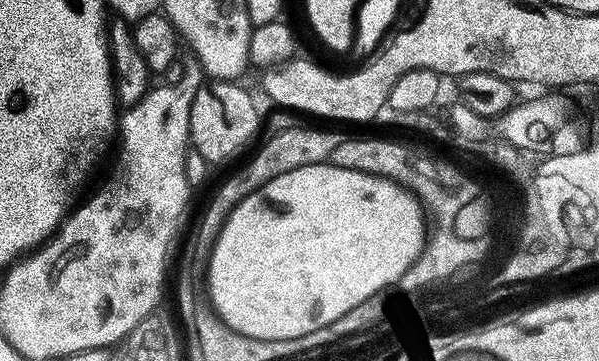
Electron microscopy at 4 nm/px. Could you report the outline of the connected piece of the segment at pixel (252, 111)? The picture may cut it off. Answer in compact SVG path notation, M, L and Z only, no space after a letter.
M214 81L201 85L195 95L195 103L191 103L191 115L189 116L189 139L192 148L209 163L215 161L229 161L236 153L245 149L245 144L257 133L257 120L259 114L253 102L254 94L248 92L237 81Z

